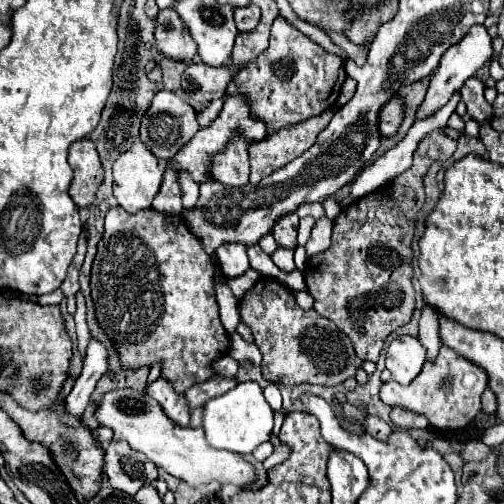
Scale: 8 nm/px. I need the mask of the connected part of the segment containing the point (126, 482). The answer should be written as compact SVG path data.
M112 442L104 456L104 472L110 486L126 494L136 494L144 484L154 482L156 466L126 442Z

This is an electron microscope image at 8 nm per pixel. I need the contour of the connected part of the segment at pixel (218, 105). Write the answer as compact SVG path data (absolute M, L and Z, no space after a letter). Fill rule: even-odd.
M226 96L213 100L208 107L197 115L200 128L206 128L216 118L226 100Z

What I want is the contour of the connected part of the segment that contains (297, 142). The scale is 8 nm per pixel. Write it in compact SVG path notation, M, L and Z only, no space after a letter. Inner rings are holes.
M336 106L300 124L290 124L288 128L280 128L280 132L274 132L262 142L252 142L248 148L250 180L260 182L264 176L276 172L276 168L282 168L284 164L302 156L302 152L306 152L314 144L320 130L326 128L334 112L336 112Z

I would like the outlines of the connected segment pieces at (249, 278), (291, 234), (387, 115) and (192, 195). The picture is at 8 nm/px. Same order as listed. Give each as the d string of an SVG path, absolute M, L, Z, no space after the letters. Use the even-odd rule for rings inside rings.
M248 269L242 276L236 278L224 278L224 276L214 276L214 280L224 280L224 284L228 284L232 288L232 294L236 296L236 300L240 300L250 288L256 284L261 275L254 269Z
M292 212L292 214L276 220L276 224L272 228L272 236L276 238L278 246L296 248L296 230L298 230L298 216Z
M392 98L380 112L380 134L382 136L394 136L404 120L404 100Z
M180 174L180 186L184 192L184 208L194 208L198 200L198 186L188 174Z

